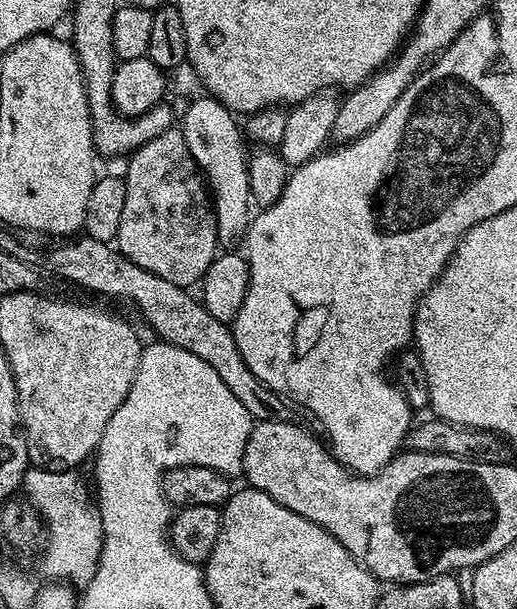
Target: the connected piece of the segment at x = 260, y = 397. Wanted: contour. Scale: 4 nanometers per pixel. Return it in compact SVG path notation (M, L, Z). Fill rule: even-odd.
M73 236L53 245L57 246L51 247L46 254L35 258L36 265L46 275L54 274L55 277L62 278L65 282L74 282L75 285L82 286L85 290L91 290L95 294L107 294L111 298L126 298L145 317L146 324L157 333L154 335L160 341L183 348L187 352L199 356L199 360L211 364L211 368L215 368L215 373L221 377L223 384L227 384L227 388L231 388L231 393L239 399L239 404L243 404L243 408L247 408L247 412L254 420L257 422L290 421L290 403L271 388L267 388L267 384L263 384L263 380L259 380L255 376L255 372L251 372L251 368L247 368L243 356L239 356L239 348L235 344L235 336L230 323L215 320L215 316L211 316L211 312L207 312L203 303L194 295L193 298L189 295L192 293L186 287L171 284L171 280L163 280L163 276L155 276L155 272L147 272L147 268L139 268L139 264L131 264L131 260L127 260L127 256L118 252L116 245L107 242L100 242L88 236Z

